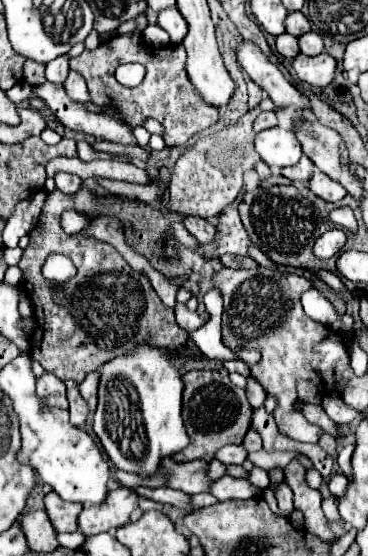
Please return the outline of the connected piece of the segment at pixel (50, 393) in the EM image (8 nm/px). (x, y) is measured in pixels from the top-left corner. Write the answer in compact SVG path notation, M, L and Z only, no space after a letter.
M45 372L37 380L37 396L47 408L61 408L67 410L67 398L65 398L65 384L57 380L55 374Z

